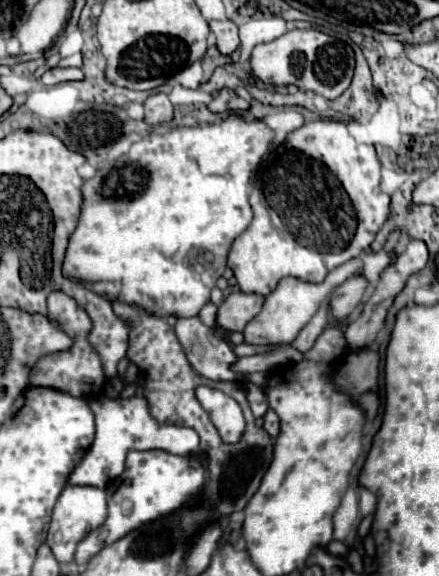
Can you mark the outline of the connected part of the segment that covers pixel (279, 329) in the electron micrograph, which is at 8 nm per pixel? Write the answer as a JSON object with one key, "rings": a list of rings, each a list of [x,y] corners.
{"rings":[[[350,259],[348,263],[336,267],[334,271],[328,273],[328,277],[322,283],[308,283],[296,277],[284,277],[278,281],[276,289],[264,299],[262,311],[246,325],[244,329],[244,341],[250,345],[268,345],[268,343],[292,343],[292,339],[296,339],[298,331],[314,317],[314,313],[318,311],[318,307],[322,305],[322,301],[328,299],[330,291],[334,287],[338,287],[340,283],[344,283],[348,277],[356,275],[356,271],[362,267],[362,261]]]}

